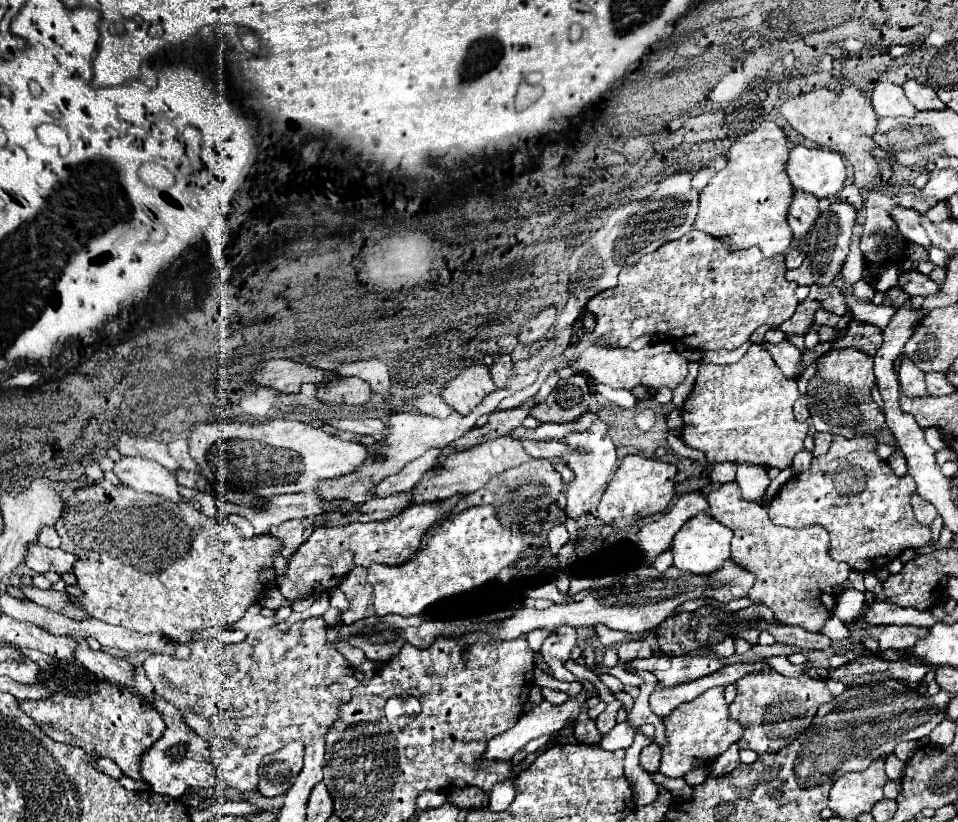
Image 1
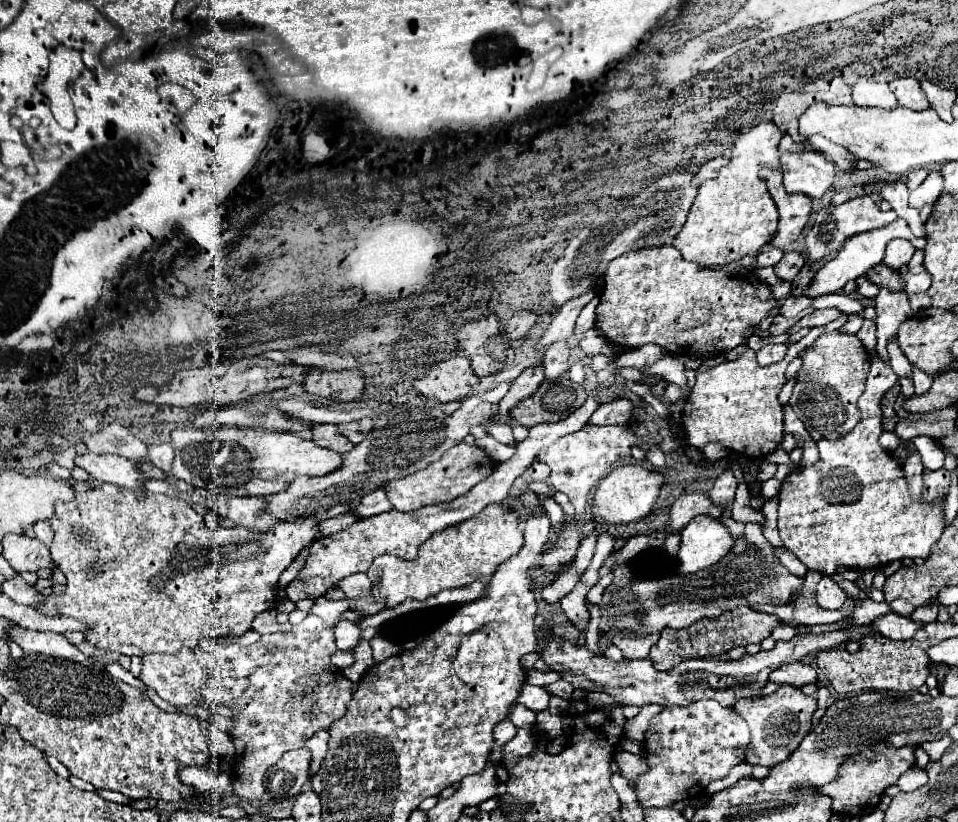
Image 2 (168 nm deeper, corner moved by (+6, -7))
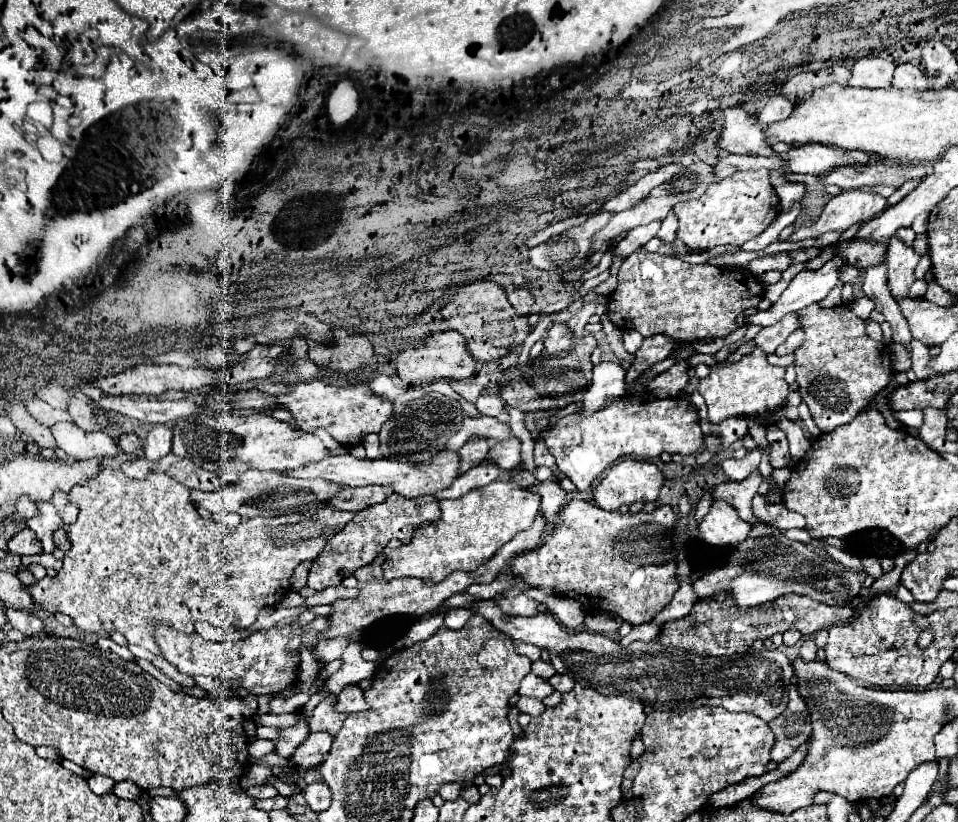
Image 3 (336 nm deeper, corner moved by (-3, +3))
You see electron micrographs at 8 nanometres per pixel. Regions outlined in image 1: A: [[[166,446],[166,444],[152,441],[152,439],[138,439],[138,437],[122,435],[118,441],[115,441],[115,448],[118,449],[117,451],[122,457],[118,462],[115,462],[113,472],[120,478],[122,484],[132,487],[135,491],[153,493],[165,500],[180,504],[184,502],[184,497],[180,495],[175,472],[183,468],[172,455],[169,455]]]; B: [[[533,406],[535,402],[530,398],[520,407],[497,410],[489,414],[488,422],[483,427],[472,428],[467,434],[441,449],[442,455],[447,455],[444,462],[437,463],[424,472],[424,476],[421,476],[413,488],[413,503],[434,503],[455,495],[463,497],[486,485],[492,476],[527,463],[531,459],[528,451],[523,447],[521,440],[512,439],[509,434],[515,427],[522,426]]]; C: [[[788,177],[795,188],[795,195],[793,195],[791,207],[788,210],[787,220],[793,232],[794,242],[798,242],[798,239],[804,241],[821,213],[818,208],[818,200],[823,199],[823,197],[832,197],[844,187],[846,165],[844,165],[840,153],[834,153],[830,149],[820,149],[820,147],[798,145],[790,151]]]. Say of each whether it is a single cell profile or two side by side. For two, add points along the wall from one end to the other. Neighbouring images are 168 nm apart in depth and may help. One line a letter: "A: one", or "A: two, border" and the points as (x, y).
A: two, border (122, 456), (140, 456), (154, 460), (174, 472)
B: two, border (508, 436), (502, 435), (486, 439), (474, 446), (451, 451), (447, 455)
C: two, border (795, 190), (804, 190), (814, 194), (819, 199)

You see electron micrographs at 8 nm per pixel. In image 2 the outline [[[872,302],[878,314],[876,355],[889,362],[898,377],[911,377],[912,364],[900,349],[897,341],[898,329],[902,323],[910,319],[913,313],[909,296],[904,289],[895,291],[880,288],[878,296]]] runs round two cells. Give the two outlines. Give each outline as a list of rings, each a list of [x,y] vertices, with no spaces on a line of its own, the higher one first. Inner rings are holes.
[[[880,288],[878,296],[872,302],[878,314],[876,319],[876,355],[887,361],[889,341],[897,337],[901,324],[910,319],[913,311],[909,304],[909,296],[904,289],[895,291]]]
[[[897,337],[889,341],[887,345],[888,360],[892,369],[898,377],[911,377],[912,364],[900,349]]]

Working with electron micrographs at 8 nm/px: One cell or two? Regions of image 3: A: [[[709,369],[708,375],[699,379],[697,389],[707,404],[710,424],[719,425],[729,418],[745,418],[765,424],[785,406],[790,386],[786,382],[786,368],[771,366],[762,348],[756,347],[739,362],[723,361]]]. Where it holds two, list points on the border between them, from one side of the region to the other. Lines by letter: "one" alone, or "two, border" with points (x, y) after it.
A: one

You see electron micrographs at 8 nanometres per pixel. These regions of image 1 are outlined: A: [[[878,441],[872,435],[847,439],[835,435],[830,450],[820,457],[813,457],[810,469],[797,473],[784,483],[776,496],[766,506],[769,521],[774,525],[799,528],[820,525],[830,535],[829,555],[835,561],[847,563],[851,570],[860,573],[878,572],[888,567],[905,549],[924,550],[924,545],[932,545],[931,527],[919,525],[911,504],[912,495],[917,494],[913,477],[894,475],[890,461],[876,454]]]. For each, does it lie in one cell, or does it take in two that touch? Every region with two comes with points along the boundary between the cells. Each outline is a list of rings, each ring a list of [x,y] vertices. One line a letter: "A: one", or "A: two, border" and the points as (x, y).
A: one

